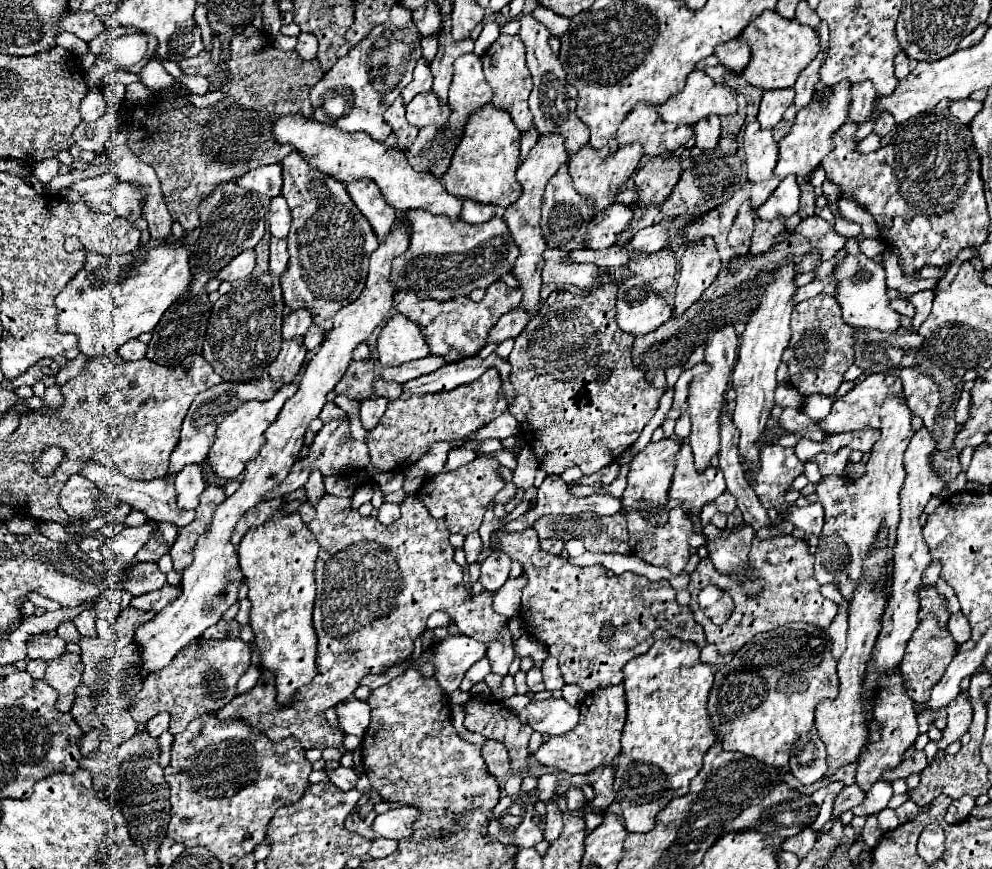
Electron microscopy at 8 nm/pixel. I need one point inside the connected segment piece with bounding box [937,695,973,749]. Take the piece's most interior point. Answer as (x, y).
(959, 713)

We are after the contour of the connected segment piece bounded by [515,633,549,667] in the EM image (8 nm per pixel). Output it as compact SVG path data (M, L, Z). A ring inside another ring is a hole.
M523 633L523 635L515 641L515 653L517 653L521 659L523 659L523 657L533 659L535 665L539 665L539 667L541 667L541 663L545 661L545 657L549 655L547 649L545 649L537 639L533 639L533 637L527 635L527 633Z

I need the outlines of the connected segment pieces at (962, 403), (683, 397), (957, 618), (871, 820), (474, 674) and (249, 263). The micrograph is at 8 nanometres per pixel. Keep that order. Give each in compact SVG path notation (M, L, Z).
M963 391L961 399L957 403L957 409L955 409L955 421L965 423L969 419L969 415L971 415L971 393Z
M704 362L695 365L693 368L682 372L675 383L672 408L680 410L687 401L689 392L689 381L699 374L709 371L710 366Z
M955 613L950 617L948 629L953 639L961 645L971 638L971 627L966 617L961 613Z
M869 815L869 817L867 817L867 821L865 821L865 825L863 825L863 831L861 831L863 841L869 845L869 849L873 849L873 847L879 843L881 835L883 835L883 831L879 829L877 815Z
M481 659L481 663L473 665L473 667L465 673L465 677L467 677L467 679L471 679L473 683L479 683L479 681L483 681L483 679L485 679L485 675L487 675L487 673L491 673L489 659Z
M249 249L249 251L245 251L245 253L241 253L239 257L235 257L235 259L233 259L229 265L225 265L221 271L217 271L217 279L233 283L233 281L239 281L239 279L249 277L251 271L253 271L253 267L255 267L255 251Z

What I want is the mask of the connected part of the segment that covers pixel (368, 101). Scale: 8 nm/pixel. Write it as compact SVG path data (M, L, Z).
M395 5L389 21L377 25L365 41L355 45L345 57L341 57L323 79L311 89L311 105L315 119L327 125L335 125L345 131L363 131L373 141L383 141L391 129L383 121L383 113L399 97L401 89L411 81L415 63L421 59L421 35L411 21L411 13Z

